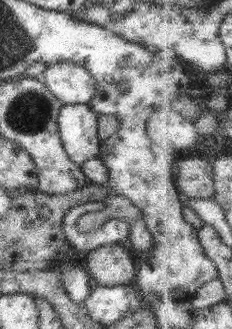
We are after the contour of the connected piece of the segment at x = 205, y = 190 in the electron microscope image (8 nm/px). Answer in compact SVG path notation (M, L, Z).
M185 154L181 161L178 161L180 176L177 178L177 185L180 185L181 193L187 198L215 198L216 169L209 161L201 158L191 158Z

